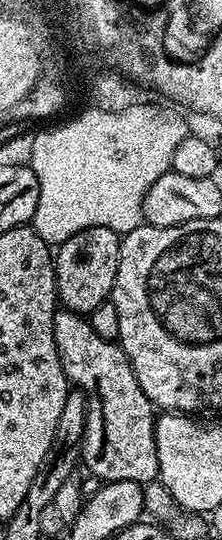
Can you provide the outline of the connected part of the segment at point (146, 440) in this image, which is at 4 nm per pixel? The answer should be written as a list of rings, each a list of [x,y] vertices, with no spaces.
[[[58,309],[53,318],[55,349],[70,384],[85,396],[85,432],[81,438],[82,464],[100,482],[135,481],[142,485],[158,478],[155,449],[155,408],[139,389],[139,381],[120,342],[104,339],[91,329],[88,318]]]

